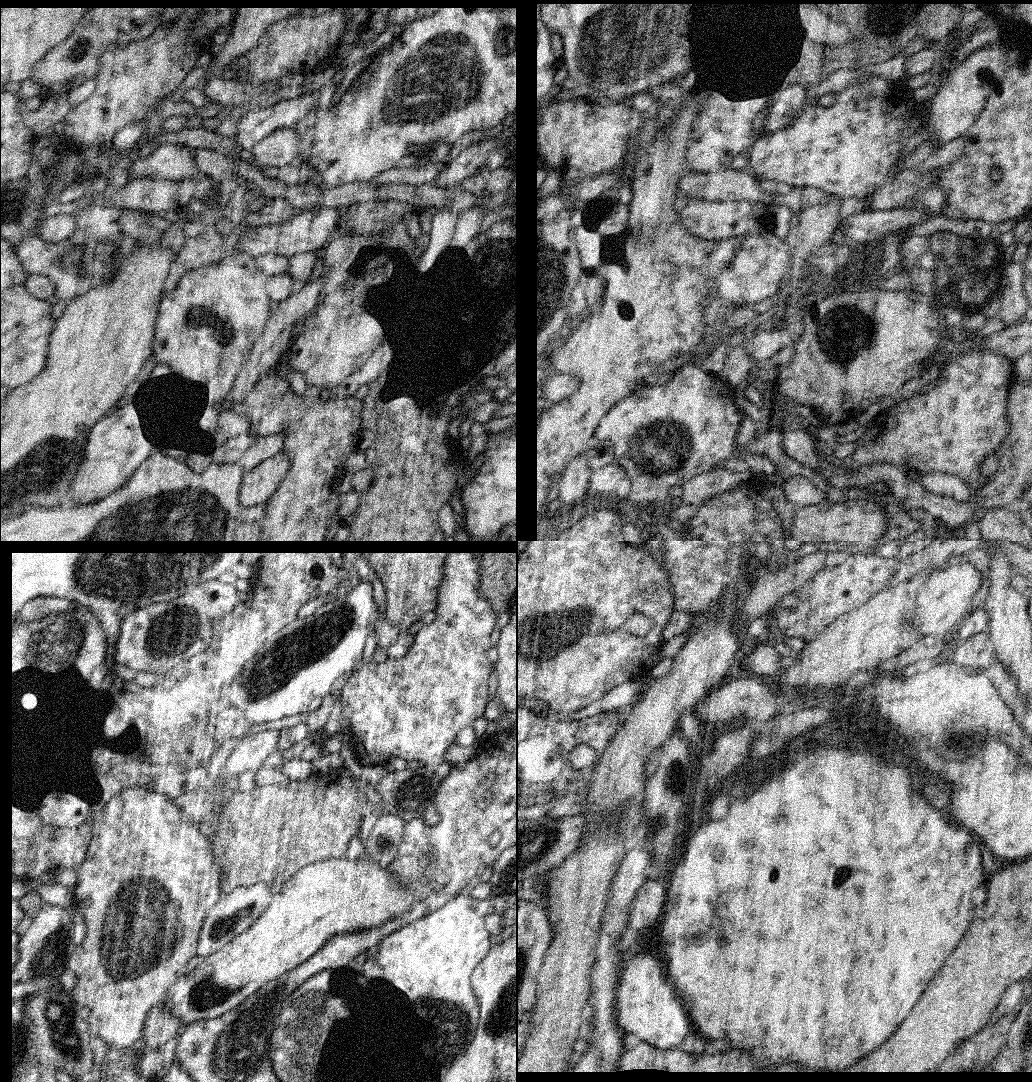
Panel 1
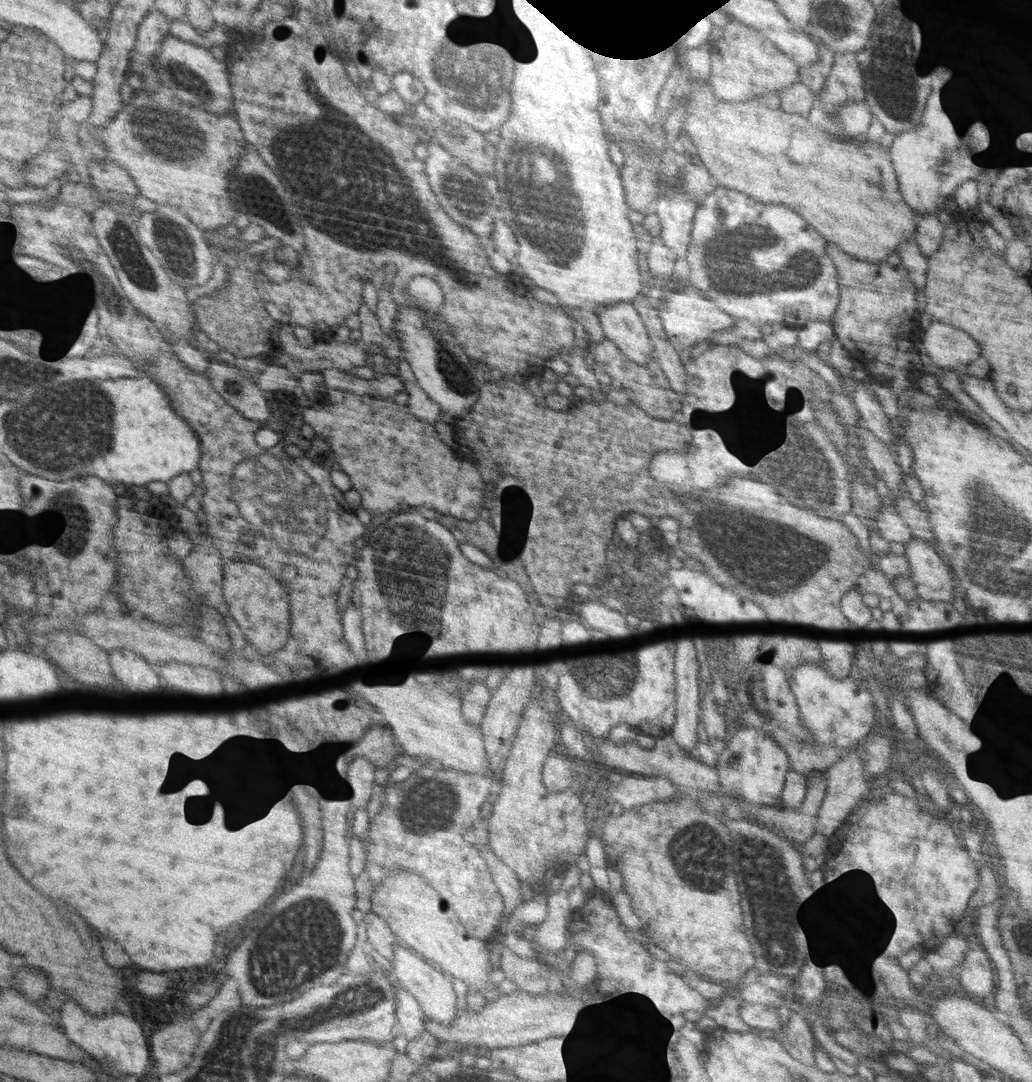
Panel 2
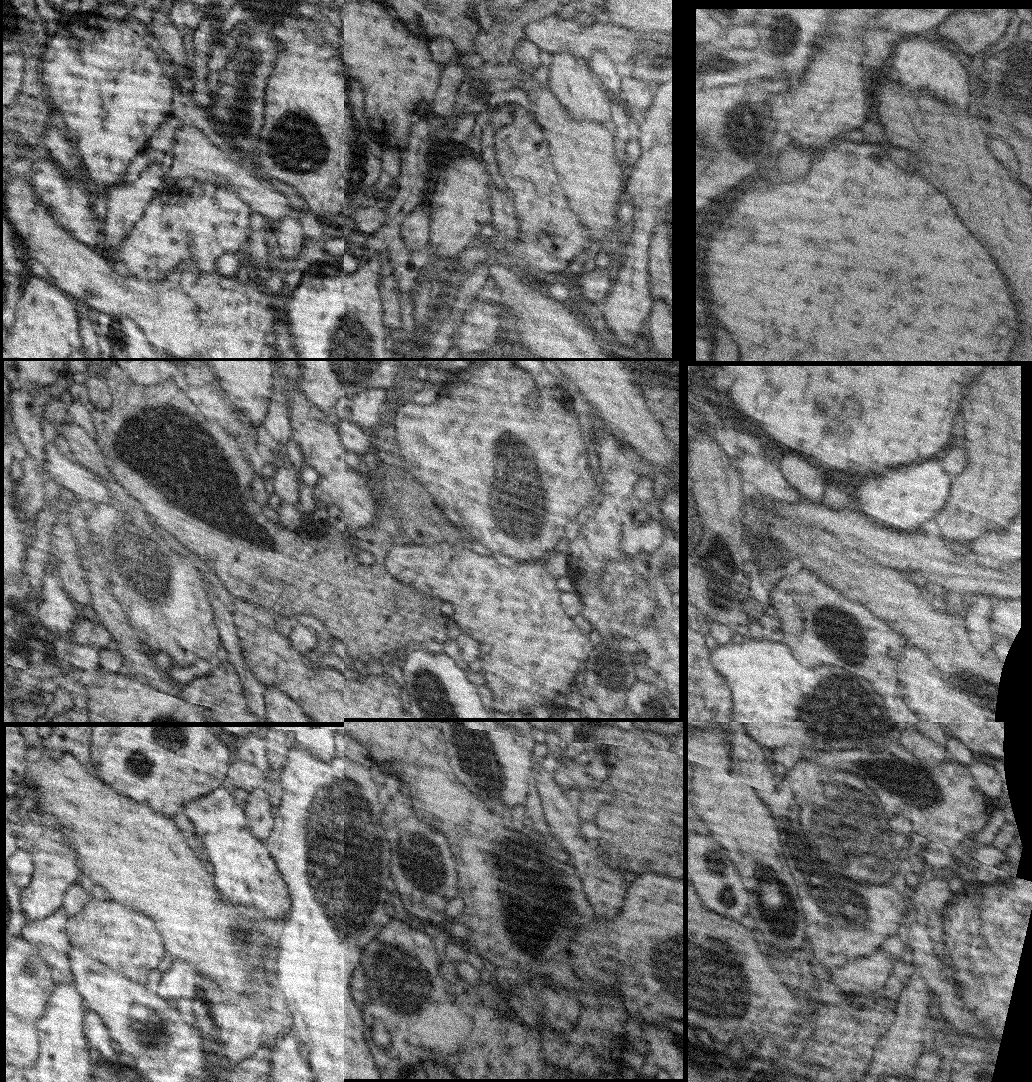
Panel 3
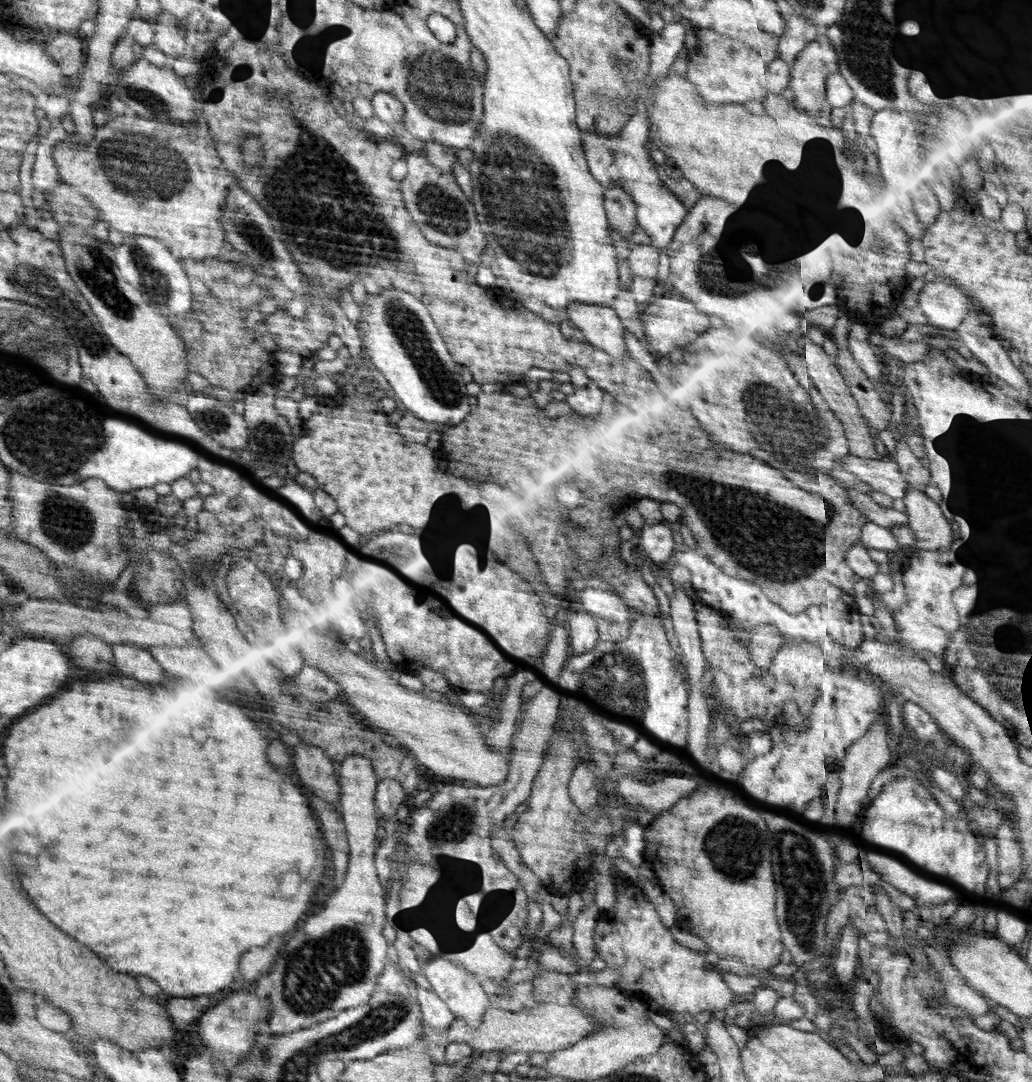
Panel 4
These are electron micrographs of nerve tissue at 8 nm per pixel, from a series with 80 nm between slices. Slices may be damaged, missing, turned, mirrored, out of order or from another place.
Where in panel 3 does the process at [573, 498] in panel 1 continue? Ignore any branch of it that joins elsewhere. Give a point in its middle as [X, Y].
[348, 436]

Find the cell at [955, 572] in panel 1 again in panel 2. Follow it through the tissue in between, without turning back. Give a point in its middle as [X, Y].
[433, 992]

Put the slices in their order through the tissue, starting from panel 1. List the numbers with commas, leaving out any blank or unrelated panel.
1, 3, 4, 2

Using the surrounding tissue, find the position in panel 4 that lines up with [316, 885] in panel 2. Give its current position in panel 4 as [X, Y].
[347, 906]

